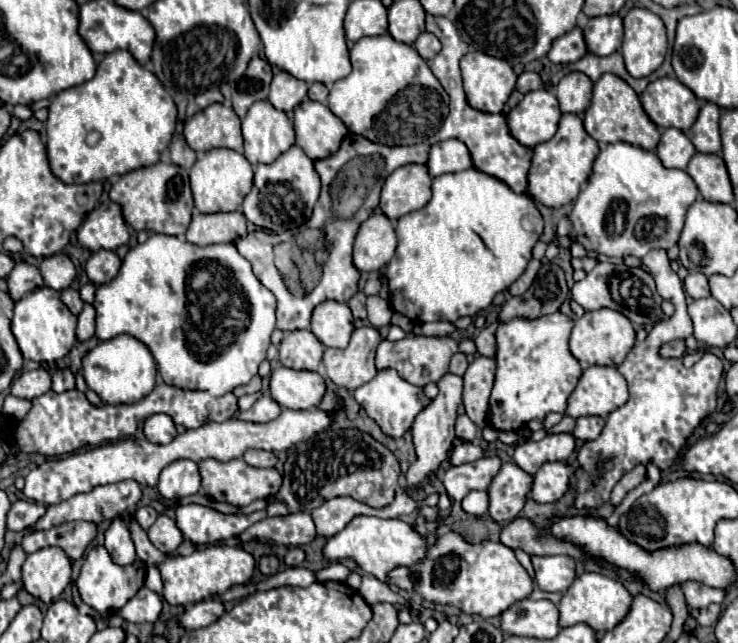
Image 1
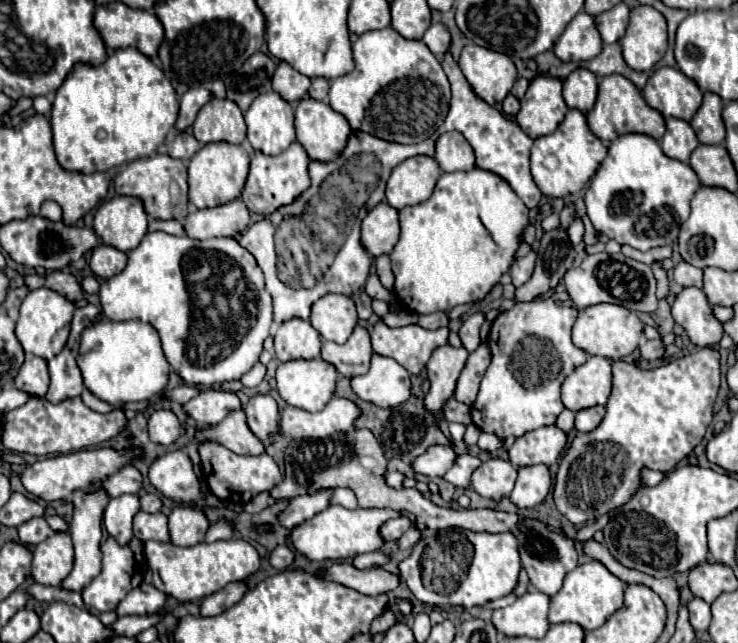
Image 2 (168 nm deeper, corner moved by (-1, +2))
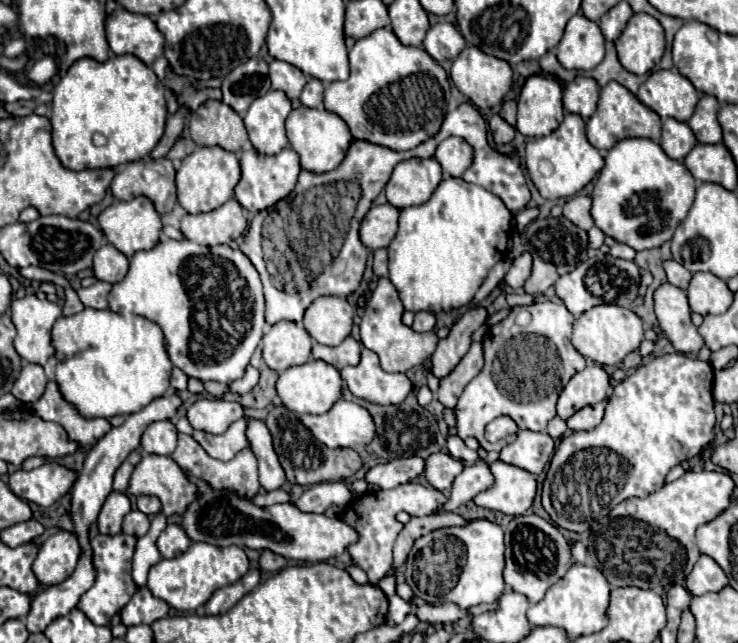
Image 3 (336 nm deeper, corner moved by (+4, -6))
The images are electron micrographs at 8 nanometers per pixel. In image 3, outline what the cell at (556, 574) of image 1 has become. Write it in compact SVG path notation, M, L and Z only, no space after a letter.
M536 514L514 516L506 526L506 570L504 582L514 590L524 594L530 602L538 602L544 598L544 592L558 582L572 564L570 544L560 534L556 526L546 522Z

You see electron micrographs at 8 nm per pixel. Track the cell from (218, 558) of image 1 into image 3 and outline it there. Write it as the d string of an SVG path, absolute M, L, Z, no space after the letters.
M192 544L182 556L172 560L160 560L150 568L148 588L156 598L166 600L172 608L182 612L194 612L208 602L214 590L234 584L248 572L248 556L238 546L216 548L212 544Z

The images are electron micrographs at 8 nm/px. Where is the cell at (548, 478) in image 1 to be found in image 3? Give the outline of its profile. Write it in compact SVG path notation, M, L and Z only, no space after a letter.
M502 460L488 464L488 468L494 476L494 484L492 488L480 492L474 502L482 508L490 508L508 516L524 514L534 502L536 478L522 468L504 464Z

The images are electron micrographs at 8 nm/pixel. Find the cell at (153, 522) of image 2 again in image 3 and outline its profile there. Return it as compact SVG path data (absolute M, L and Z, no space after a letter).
M130 510L126 516L124 516L124 522L122 522L122 532L124 534L132 534L132 536L144 536L150 528L150 520L144 512L140 510Z

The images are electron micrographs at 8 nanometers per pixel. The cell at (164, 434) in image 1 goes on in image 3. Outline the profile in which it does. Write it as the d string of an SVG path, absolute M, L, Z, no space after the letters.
M170 420L154 422L142 434L142 450L148 454L170 456L176 448L176 426Z

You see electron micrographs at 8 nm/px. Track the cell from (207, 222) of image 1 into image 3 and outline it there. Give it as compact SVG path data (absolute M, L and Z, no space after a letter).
M232 198L220 208L206 214L186 214L182 218L182 234L204 246L230 244L234 242L246 228L248 220L244 216L244 208Z

